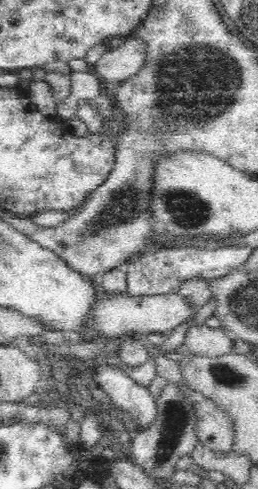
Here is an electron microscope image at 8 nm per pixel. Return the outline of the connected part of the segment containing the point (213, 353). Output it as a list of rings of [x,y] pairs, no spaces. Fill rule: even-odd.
[[[194,325],[187,331],[183,349],[202,357],[220,357],[234,349],[234,338],[221,328]]]

